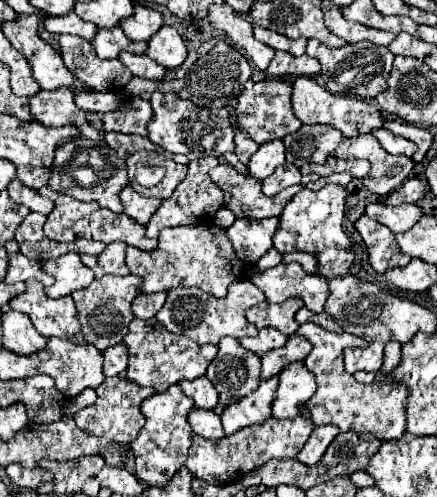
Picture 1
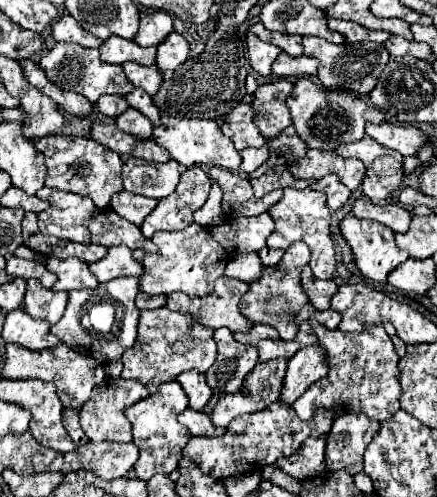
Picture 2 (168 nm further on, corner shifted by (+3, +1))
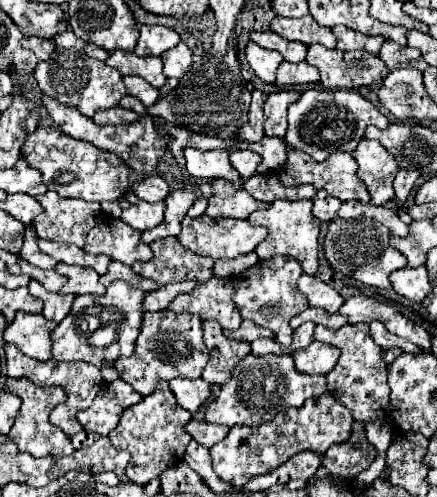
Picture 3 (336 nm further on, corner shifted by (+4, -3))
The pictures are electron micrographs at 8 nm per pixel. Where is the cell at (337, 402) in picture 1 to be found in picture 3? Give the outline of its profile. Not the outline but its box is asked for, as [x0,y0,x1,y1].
[316,324,390,424]

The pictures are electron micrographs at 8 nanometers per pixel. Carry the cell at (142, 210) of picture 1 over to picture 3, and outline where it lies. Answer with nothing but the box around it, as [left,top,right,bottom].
[118,194,164,232]

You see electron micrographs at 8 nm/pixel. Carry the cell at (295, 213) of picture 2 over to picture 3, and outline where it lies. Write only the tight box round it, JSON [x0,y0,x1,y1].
[248,200,320,276]

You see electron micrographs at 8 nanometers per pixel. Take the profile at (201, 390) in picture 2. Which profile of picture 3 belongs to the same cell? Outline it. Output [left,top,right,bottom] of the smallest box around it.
[168,378,210,414]

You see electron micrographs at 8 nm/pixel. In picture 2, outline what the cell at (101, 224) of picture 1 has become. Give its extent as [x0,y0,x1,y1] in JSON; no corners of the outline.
[89,210,155,252]

